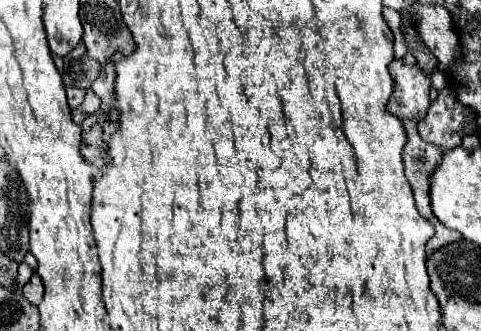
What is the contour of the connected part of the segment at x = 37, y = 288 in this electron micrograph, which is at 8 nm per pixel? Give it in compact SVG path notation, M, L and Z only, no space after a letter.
M34 273L32 279L24 285L22 289L22 295L32 303L32 305L38 305L42 301L42 295L44 295L44 285L40 281L40 277Z

